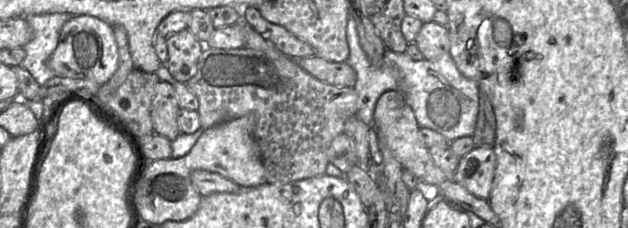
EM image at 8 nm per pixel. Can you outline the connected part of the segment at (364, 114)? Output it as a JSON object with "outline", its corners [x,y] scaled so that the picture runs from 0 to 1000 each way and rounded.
{"outline":[[[561,70],[553,96],[551,154],[556,197],[551,272],[568,329],[562,386],[572,430],[572,474],[565,500],[572,526],[591,557],[602,434],[610,408],[627,395],[639,408],[656,474],[667,557],[691,570],[715,623],[753,596],[763,487],[763,390],[756,355],[742,342],[729,307],[715,232],[694,263],[659,268],[646,228],[629,232],[615,215],[610,281],[599,294],[591,281],[573,197],[567,96]]]}

